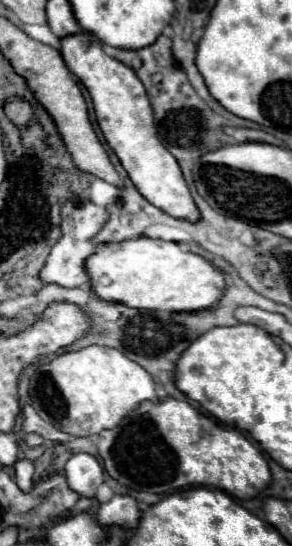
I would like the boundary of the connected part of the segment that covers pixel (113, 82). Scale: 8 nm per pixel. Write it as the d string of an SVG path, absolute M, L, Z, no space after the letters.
M88 33L66 35L66 39L60 39L60 51L68 69L88 89L94 101L98 125L108 145L118 155L122 167L128 171L130 179L138 187L138 191L152 205L160 207L168 215L178 219L198 221L200 213L192 201L192 195L182 177L178 161L158 141L156 127L154 127L154 113L146 97L146 89L142 81L138 79L138 75L130 67L120 63L118 59L112 59L110 55L106 55L102 49L102 43L98 39L92 39Z

